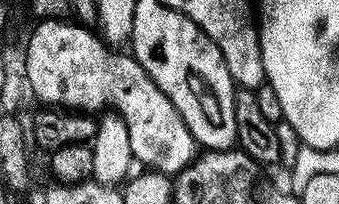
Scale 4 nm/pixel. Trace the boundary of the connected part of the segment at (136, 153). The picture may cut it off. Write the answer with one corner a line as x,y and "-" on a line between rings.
40,20
35,25
36,31
26,38
26,71
37,99
45,107
97,112
109,102
130,132
132,157
144,165
141,167
175,176
192,163
198,153
196,139
172,101
135,57
113,52
88,31
91,29
87,25
72,20

